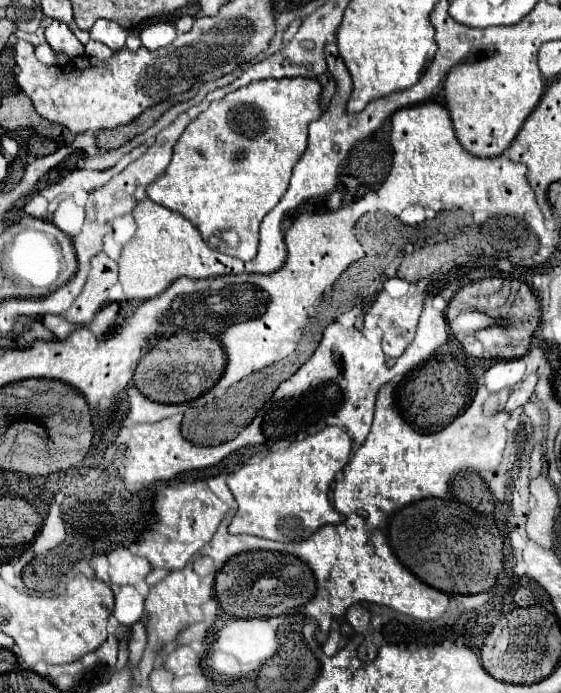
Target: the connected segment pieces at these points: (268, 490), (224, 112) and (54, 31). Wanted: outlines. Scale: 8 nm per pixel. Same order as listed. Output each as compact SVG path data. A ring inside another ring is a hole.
M326 426L324 430L309 434L302 440L294 440L288 448L268 454L258 464L248 464L228 476L228 488L232 490L238 510L234 520L230 522L232 534L252 534L276 542L300 542L310 538L324 524L340 524L344 516L336 512L328 500L328 490L336 478L336 474L348 464L352 452L352 440L344 428Z
M282 78L252 82L222 100L210 104L196 120L192 120L172 150L172 162L166 172L148 186L148 198L182 216L186 216L202 234L204 242L224 254L240 260L252 260L258 250L258 226L262 218L280 202L288 188L288 180L296 160L304 154L308 140L308 124L320 118L318 104L322 86L314 78ZM222 230L234 230L240 238L238 248L220 248L216 238Z
M52 22L46 28L46 42L56 50L68 54L68 58L78 58L84 56L84 46L80 40L74 36L74 32L64 24L64 22Z

